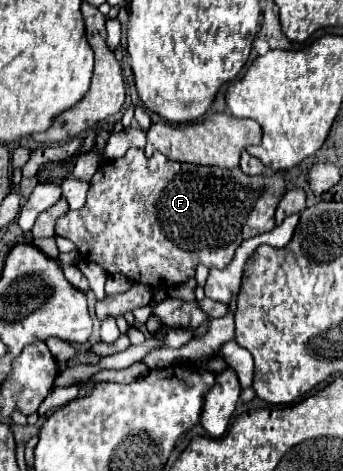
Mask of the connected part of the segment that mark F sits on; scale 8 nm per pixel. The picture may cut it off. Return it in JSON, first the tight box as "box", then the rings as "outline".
{"box":[56,148,286,288],"outline":[[[130,148],[126,152],[126,156],[100,164],[98,172],[90,180],[90,190],[88,190],[86,204],[80,210],[68,210],[64,216],[60,216],[56,220],[56,236],[64,236],[64,238],[72,240],[78,246],[78,252],[84,260],[102,266],[108,274],[124,274],[132,282],[148,284],[152,288],[156,288],[156,286],[176,286],[176,284],[184,284],[186,280],[194,278],[198,264],[204,264],[208,268],[228,266],[242,240],[272,230],[274,228],[274,212],[276,212],[278,202],[284,196],[284,192],[286,192],[286,184],[284,184],[284,174],[282,172],[266,174],[266,176],[262,176],[262,174],[260,176],[248,176],[248,174],[240,172],[240,168],[216,168],[216,166],[196,166],[196,164],[186,164],[186,162],[174,162],[174,160],[166,158],[164,154],[160,154],[160,152],[154,152],[150,158],[146,158],[144,150]]]}

